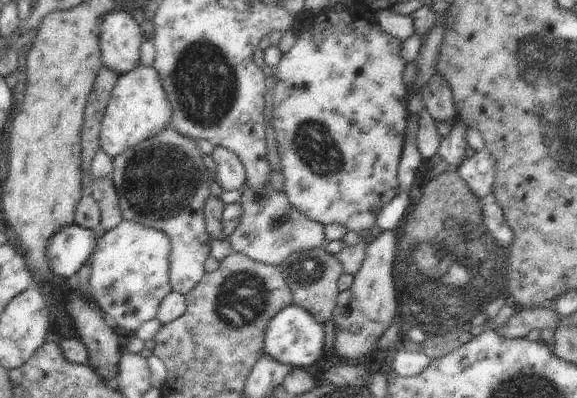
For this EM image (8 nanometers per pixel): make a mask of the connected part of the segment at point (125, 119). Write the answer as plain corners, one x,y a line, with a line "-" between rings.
139,64
131,72
121,75
111,91
105,116
101,121
99,146
112,159
127,149
136,148
144,140
162,133
170,127
172,106
168,101
163,83
153,66

